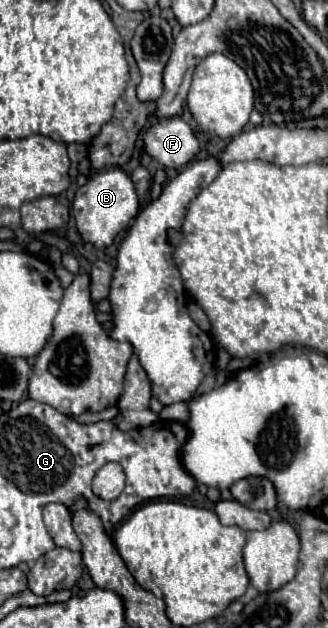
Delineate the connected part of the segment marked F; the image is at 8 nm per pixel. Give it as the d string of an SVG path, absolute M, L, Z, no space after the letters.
M178 116L154 122L144 132L144 148L166 168L186 166L200 152L200 142L192 128Z

